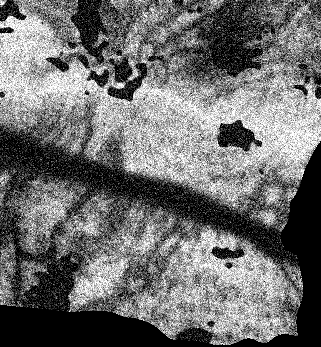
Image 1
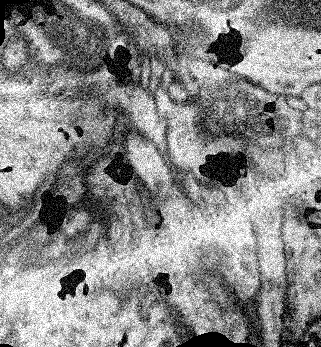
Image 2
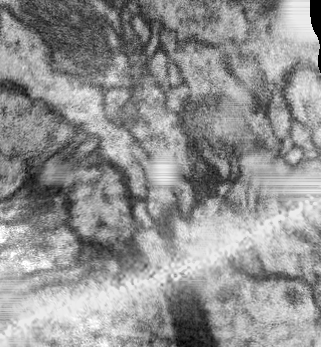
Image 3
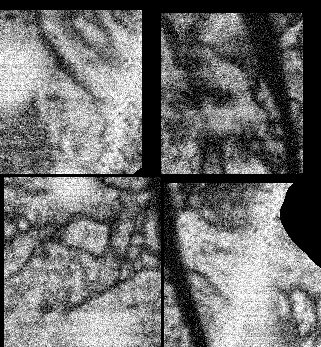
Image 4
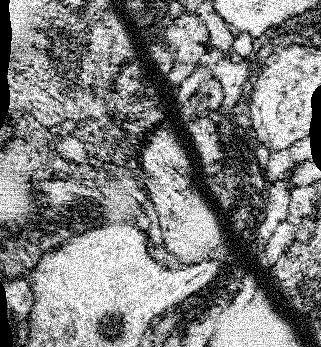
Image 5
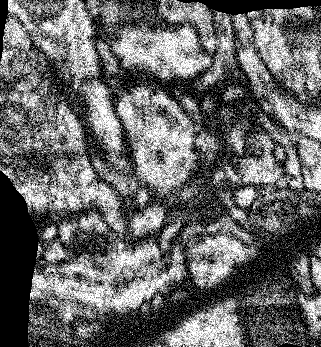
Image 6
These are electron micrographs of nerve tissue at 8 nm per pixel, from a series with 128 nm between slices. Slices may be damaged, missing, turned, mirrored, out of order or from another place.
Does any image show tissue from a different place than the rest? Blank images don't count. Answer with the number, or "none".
5

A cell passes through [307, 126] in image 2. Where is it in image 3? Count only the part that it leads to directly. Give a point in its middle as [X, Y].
[295, 157]

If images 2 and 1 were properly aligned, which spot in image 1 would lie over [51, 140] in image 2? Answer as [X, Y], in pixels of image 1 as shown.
[192, 140]

